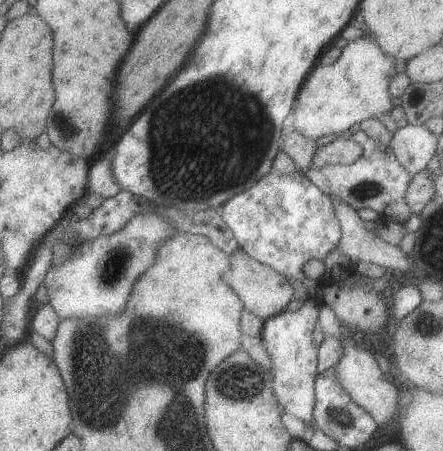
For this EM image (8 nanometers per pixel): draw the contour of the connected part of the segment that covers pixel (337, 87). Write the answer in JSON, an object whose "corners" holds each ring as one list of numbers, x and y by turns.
{"corners":[[361,36,349,42,342,50,341,57,333,64,314,68,300,89,295,103,295,130,316,141,321,137,339,135,367,118,381,118,392,112,389,82,397,74,393,56,387,56,377,46,373,36]]}

